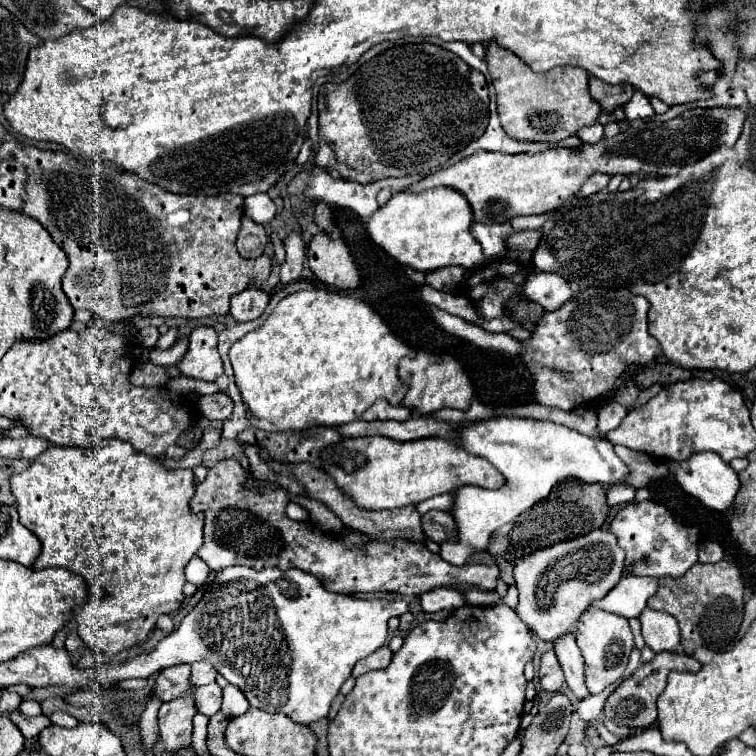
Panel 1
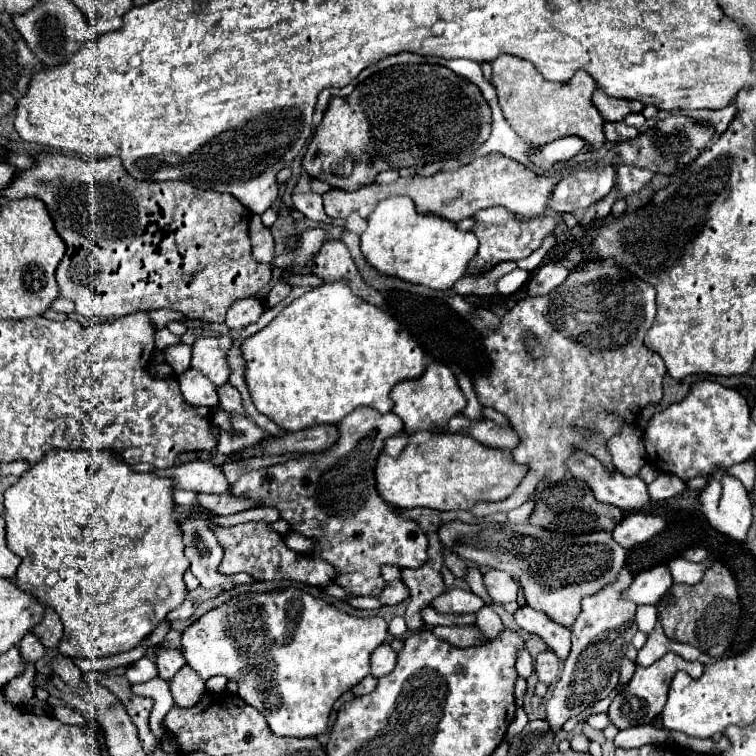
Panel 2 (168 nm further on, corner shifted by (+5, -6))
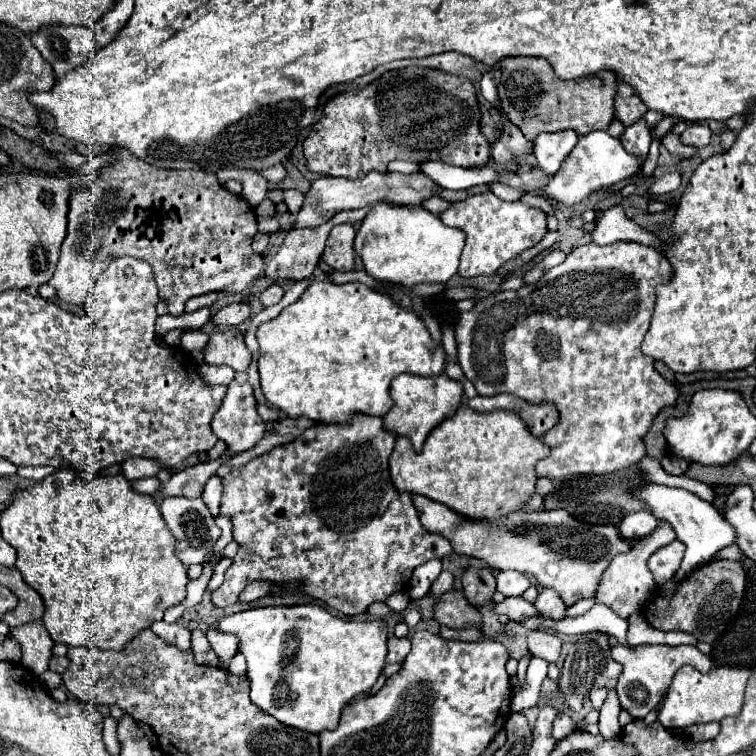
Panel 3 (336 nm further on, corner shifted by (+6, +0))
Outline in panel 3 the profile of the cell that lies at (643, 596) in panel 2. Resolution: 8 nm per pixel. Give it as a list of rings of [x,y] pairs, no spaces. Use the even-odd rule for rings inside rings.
[[[675,539],[673,543],[663,545],[661,549],[657,549],[649,557],[649,569],[651,569],[657,585],[663,585],[663,583],[667,583],[667,581],[673,579],[679,563],[683,561],[683,553],[685,553],[683,543]]]

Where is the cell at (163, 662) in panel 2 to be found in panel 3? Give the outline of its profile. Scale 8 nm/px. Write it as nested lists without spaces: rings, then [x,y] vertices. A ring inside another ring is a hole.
[[[157,621],[151,625],[151,631],[155,635],[159,635],[161,639],[165,639],[167,643],[179,647],[179,649],[189,649],[191,647],[191,631],[177,625],[177,623],[165,623],[165,621]]]

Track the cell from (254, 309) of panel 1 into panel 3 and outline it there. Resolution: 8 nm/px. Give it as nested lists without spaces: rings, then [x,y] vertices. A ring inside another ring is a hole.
[[[233,303],[233,305],[227,305],[221,311],[217,311],[211,321],[215,325],[223,325],[223,327],[239,325],[249,317],[249,313],[251,313],[251,309],[249,309],[247,303]]]

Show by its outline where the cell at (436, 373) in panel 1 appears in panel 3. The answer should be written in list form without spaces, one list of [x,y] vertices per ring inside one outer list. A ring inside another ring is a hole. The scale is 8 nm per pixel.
[[[403,373],[393,379],[391,383],[391,397],[395,401],[393,409],[383,417],[383,427],[399,437],[407,437],[413,445],[413,449],[419,453],[427,435],[431,433],[437,423],[441,423],[445,417],[453,415],[453,411],[461,405],[463,399],[463,385],[461,381],[455,381],[447,377],[445,373],[437,377],[419,377],[411,373]]]

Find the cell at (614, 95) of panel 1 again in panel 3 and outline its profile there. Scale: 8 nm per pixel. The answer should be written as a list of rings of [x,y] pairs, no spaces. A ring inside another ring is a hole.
[[[619,83],[617,87],[617,99],[615,99],[615,117],[623,125],[633,125],[639,119],[643,119],[647,113],[647,105],[637,97],[635,89],[627,83]]]

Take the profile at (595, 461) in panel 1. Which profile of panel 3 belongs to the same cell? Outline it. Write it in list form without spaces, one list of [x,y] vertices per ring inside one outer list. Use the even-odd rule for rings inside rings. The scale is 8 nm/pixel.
[[[647,485],[643,489],[637,489],[635,497],[645,501],[651,507],[651,511],[657,519],[667,519],[673,525],[673,529],[677,533],[677,539],[687,545],[683,563],[675,571],[675,579],[689,577],[695,569],[707,565],[713,559],[713,555],[717,555],[721,549],[737,543],[737,533],[725,521],[725,517],[711,503],[699,499],[691,491],[671,489],[671,487],[665,487],[665,485]]]

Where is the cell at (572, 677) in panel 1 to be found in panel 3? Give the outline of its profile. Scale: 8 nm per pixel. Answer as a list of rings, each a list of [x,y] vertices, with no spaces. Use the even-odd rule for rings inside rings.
[[[543,589],[535,601],[537,609],[545,615],[545,617],[553,617],[553,619],[561,619],[565,615],[565,603],[559,597],[559,593],[555,589]]]

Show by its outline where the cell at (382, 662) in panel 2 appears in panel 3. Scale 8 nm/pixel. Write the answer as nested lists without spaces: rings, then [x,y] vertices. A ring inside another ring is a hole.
[[[389,637],[387,647],[389,647],[387,663],[403,663],[403,661],[405,661],[405,657],[409,655],[409,651],[411,651],[411,641],[409,641],[407,637],[405,637],[405,639]]]

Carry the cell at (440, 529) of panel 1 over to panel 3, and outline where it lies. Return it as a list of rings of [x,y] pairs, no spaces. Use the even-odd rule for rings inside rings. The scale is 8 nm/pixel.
[[[467,567],[463,573],[463,595],[467,599],[469,605],[473,607],[483,607],[493,603],[493,595],[495,595],[495,575],[487,569],[475,569],[475,567]]]

